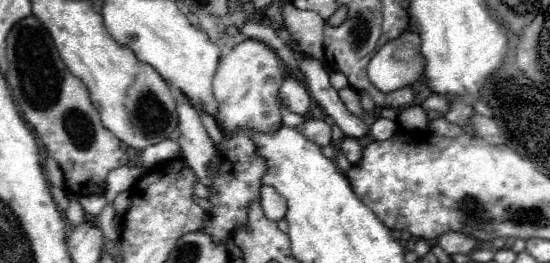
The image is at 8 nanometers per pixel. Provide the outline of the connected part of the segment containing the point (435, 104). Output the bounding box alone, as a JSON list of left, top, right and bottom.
[420,94,448,114]

